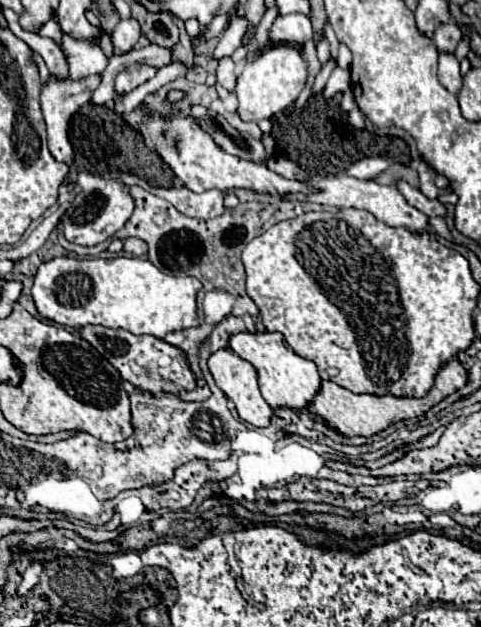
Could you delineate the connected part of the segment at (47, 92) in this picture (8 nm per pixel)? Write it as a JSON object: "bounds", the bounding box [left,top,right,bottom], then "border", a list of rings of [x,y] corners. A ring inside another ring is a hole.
{"bounds":[40,75,100,163],"border":[[[52,75],[46,83],[42,83],[42,91],[40,91],[40,103],[42,103],[42,113],[44,113],[44,121],[48,127],[48,147],[50,153],[54,155],[56,161],[66,161],[72,163],[72,145],[68,141],[68,121],[70,117],[84,105],[90,101],[94,89],[100,83],[100,75],[94,77],[86,77],[86,79],[70,79],[70,77],[56,77]]]}

